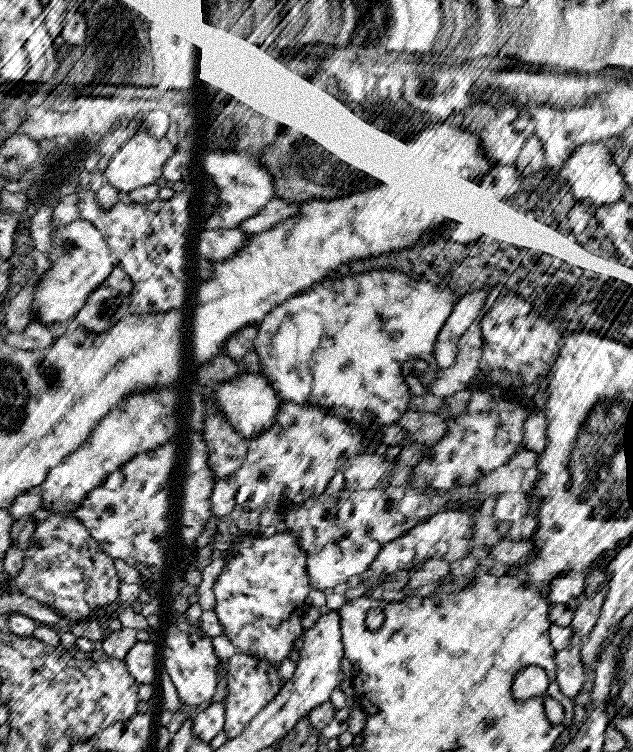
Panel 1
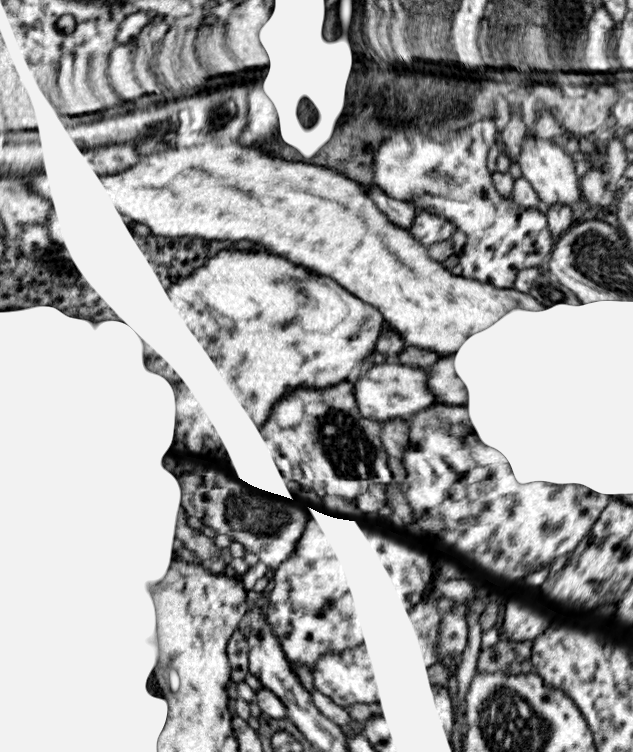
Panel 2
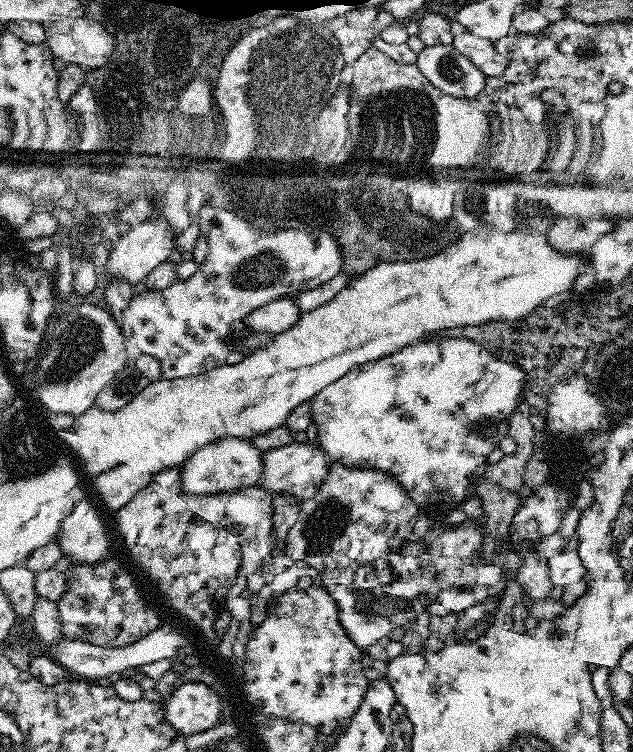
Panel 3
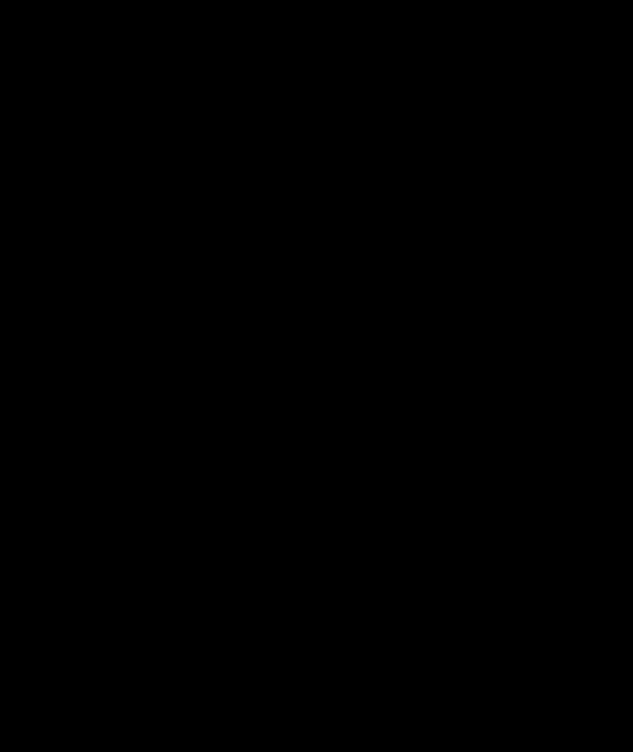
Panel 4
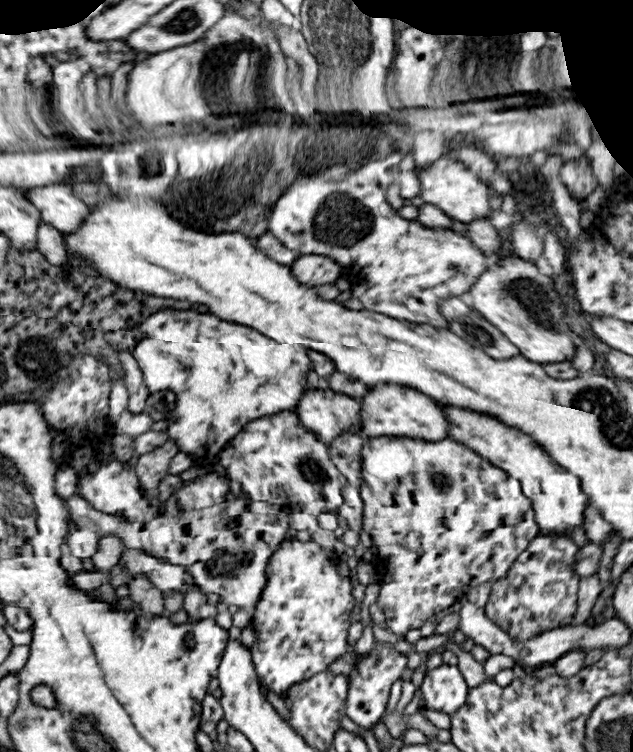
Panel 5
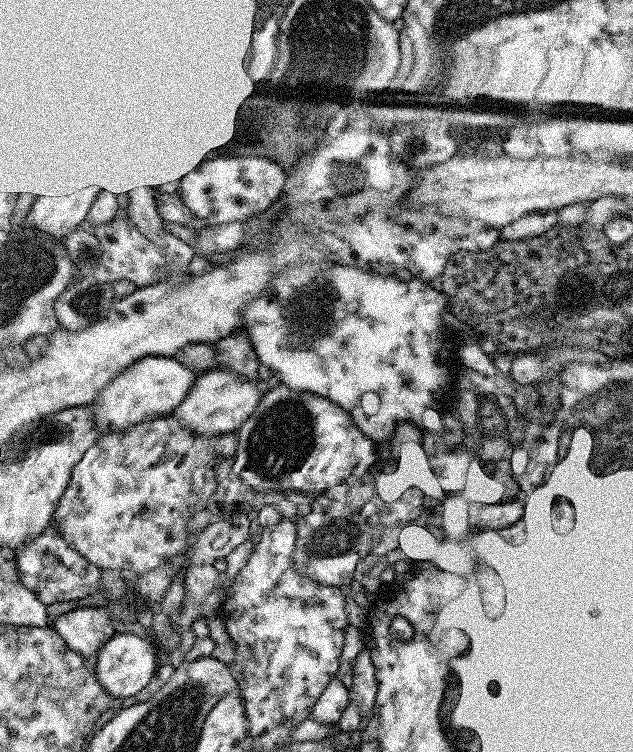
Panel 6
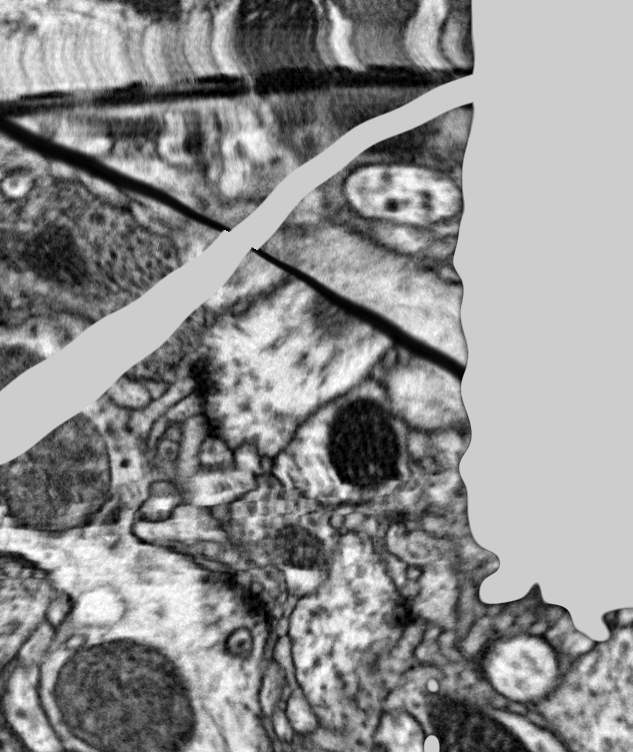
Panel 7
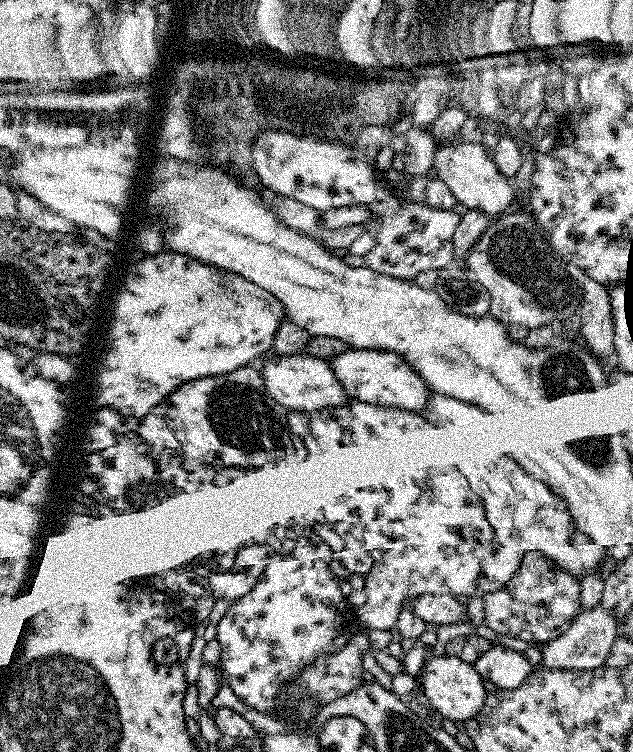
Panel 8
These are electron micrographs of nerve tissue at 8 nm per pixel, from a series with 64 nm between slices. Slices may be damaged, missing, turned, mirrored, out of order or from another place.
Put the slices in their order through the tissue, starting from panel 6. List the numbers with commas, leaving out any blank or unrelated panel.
6, 7, 8, 2, 3, 5, 1

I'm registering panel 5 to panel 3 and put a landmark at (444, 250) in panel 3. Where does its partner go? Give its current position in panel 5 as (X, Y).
(185, 220)

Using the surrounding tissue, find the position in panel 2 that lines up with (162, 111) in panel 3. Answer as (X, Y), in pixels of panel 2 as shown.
(527, 25)

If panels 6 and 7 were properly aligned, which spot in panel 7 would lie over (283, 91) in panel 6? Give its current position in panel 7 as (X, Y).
(322, 79)

